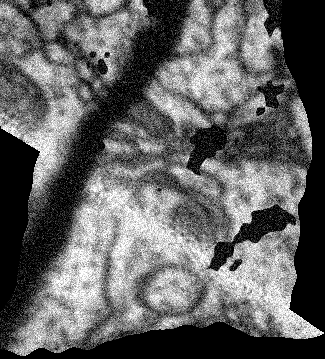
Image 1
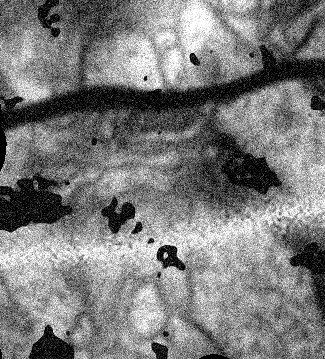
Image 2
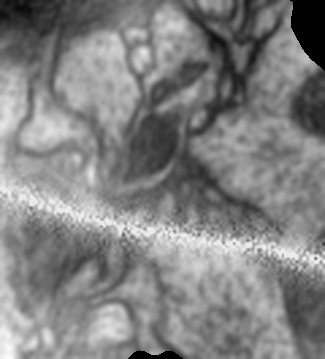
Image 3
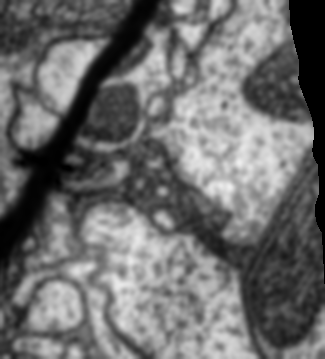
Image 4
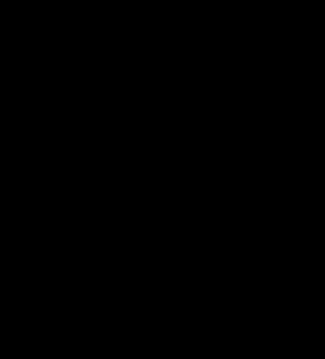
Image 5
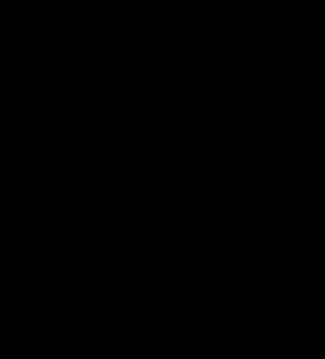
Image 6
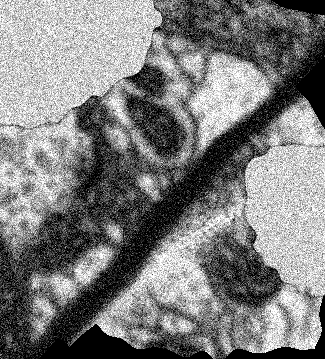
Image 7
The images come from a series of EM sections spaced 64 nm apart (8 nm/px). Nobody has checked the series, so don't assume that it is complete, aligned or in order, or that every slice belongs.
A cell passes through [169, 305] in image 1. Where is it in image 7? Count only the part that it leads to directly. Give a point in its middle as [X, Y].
[182, 286]

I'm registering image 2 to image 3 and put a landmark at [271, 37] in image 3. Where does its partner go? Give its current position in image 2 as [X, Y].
[301, 48]

